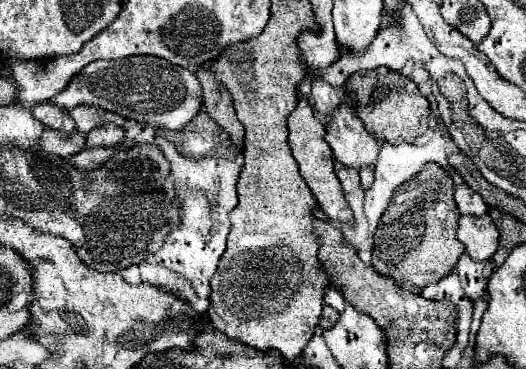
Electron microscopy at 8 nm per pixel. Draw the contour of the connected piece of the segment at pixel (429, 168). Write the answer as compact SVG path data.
M426 163L418 177L396 189L380 219L374 235L374 269L392 277L396 283L412 283L414 289L440 281L456 267L458 257L464 253L464 245L456 239L458 217L460 211L454 201L452 177L444 167Z

